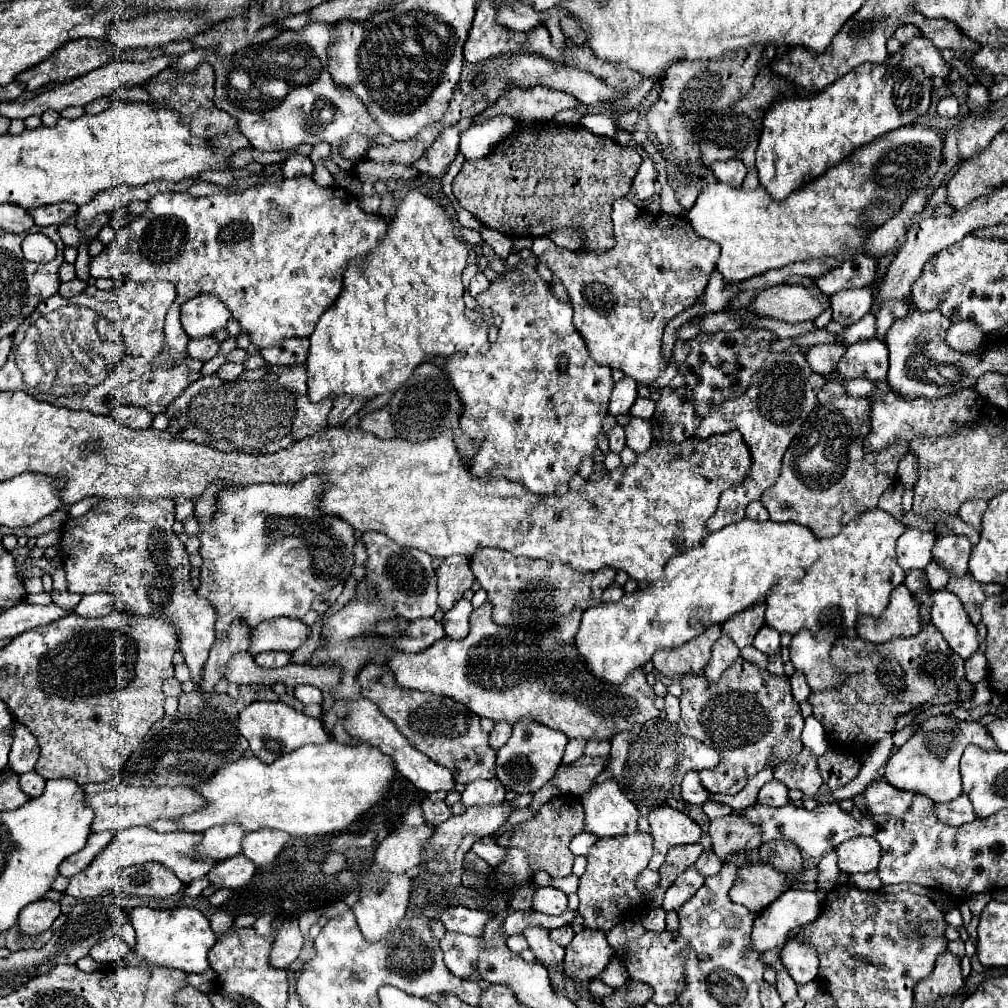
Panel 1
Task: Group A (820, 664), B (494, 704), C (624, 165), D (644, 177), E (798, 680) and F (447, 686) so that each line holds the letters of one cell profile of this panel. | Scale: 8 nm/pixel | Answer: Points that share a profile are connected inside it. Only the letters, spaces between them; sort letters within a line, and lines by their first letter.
A
B F
C
D
E

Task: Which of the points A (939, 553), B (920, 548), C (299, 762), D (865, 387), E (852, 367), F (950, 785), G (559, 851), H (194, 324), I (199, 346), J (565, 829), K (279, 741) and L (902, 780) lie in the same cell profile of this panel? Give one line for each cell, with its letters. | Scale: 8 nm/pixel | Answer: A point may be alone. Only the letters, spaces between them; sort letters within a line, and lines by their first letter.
A
B
C
D
E
F L
G J
H
I
K

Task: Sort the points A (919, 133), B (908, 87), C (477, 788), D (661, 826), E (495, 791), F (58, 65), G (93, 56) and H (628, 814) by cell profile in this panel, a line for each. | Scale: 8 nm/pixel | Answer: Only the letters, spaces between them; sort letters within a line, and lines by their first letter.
A
B
C E
D
F G
H

